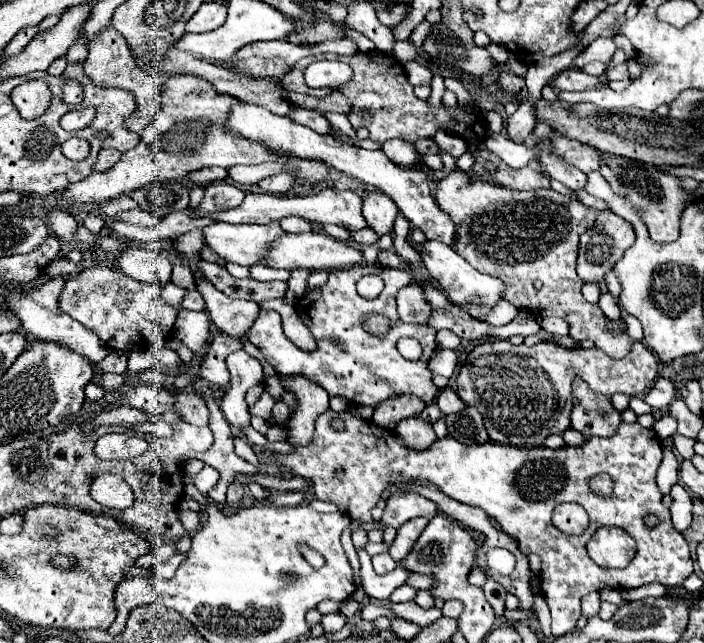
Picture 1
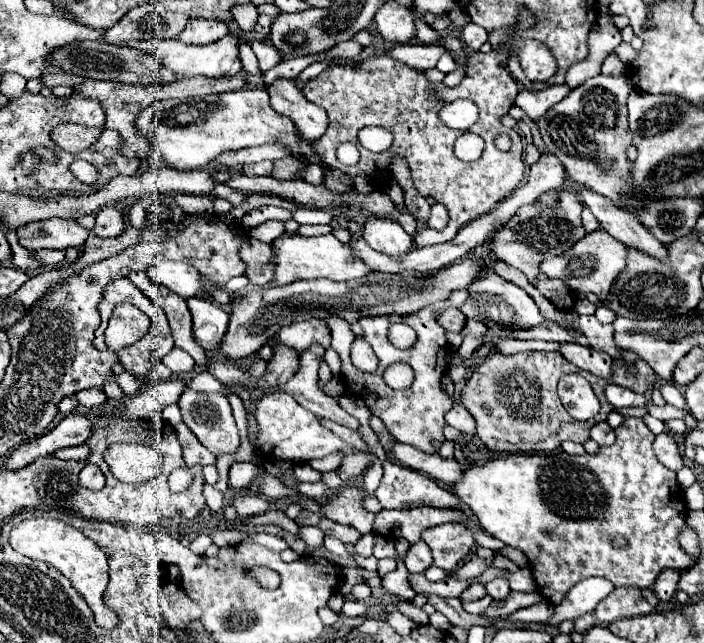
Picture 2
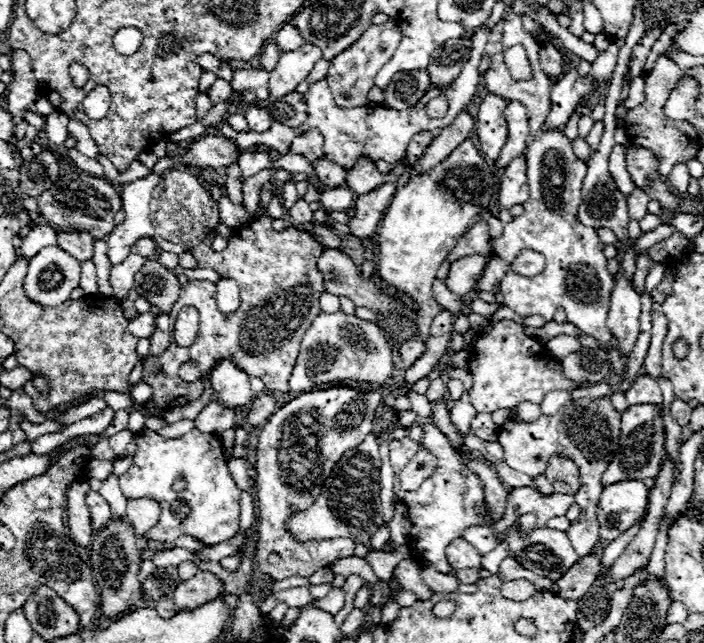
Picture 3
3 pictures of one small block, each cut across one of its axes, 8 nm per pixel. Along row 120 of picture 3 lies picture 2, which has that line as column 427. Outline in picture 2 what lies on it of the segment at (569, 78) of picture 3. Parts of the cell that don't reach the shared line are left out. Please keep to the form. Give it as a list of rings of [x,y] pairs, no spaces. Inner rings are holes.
[[[424,540],[412,544],[410,550],[406,552],[404,560],[406,560],[406,568],[408,568],[408,572],[412,572],[412,574],[424,572],[424,570],[432,564],[432,554],[430,554],[428,544],[426,544]]]

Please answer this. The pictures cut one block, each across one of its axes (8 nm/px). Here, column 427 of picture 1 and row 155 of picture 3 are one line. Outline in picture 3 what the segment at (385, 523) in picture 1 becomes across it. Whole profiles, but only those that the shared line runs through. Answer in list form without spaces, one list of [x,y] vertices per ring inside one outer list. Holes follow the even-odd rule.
[[[518,100],[508,102],[506,106],[506,122],[508,122],[508,138],[504,148],[500,150],[498,160],[494,162],[494,166],[498,170],[506,170],[506,166],[524,152],[526,148],[526,140],[530,134],[530,126],[528,126],[528,114],[526,114],[526,106]]]

